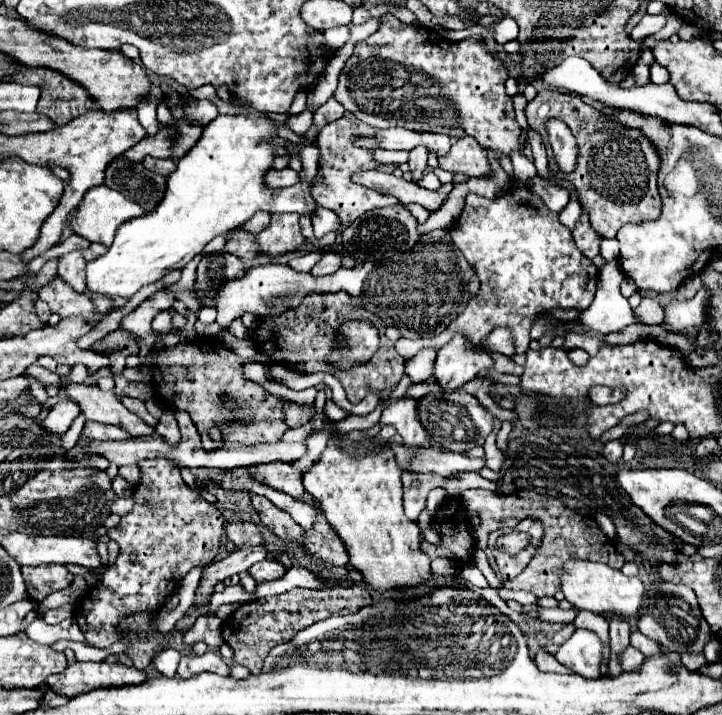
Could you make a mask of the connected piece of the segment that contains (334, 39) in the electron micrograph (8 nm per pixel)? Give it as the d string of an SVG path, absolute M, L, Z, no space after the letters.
M335 26L335 28L327 29L323 32L323 38L325 38L325 46L335 50L347 42L349 26Z

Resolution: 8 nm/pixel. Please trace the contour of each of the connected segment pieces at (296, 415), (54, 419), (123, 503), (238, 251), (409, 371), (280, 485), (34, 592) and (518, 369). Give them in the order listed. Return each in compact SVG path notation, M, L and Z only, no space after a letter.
M283 400L283 414L285 414L285 424L289 428L301 428L305 424L309 424L313 420L313 416L317 414L315 404L297 404L297 402L289 402Z
M67 398L67 400L61 400L57 402L51 412L47 414L47 418L41 422L41 426L45 426L49 432L55 432L55 434L65 434L69 430L69 426L73 424L73 420L81 414L81 406L79 402Z
M131 494L129 498L117 498L115 500L115 506L113 506L113 512L119 514L119 516L125 516L127 512L131 512L135 506L135 494Z
M233 230L227 234L225 250L239 258L245 258L245 260L251 260L257 256L257 244L255 244L253 236L247 232L241 232L241 230Z
M421 350L417 356L405 362L405 374L413 382L423 382L433 374L433 362L435 362L435 350Z
M285 462L255 464L255 466L249 466L249 470L251 470L251 476L255 476L257 482L261 482L261 484L273 488L273 490L285 492L293 498L299 498L305 492L305 488L301 484L301 470L293 470Z
M47 564L47 566L21 566L29 598L41 602L51 592L63 590L71 584L71 572L61 564Z
M491 352L491 358L493 358L493 362L495 362L495 370L497 370L497 372L516 376L521 376L523 373L524 368L515 363L509 357L502 354L497 354L497 352Z

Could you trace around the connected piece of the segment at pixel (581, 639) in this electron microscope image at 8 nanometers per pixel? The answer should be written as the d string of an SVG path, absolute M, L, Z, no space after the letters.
M575 630L573 636L563 642L555 654L557 662L571 668L583 678L599 678L603 662L603 642L595 632Z

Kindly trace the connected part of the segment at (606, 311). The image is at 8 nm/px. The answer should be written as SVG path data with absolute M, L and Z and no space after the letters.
M616 260L607 262L599 270L595 298L591 306L583 310L579 316L579 322L587 324L587 328L591 328L593 332L611 334L611 332L621 332L631 324L643 326L635 310L629 306L627 298L621 296L620 284L625 278L622 270Z

